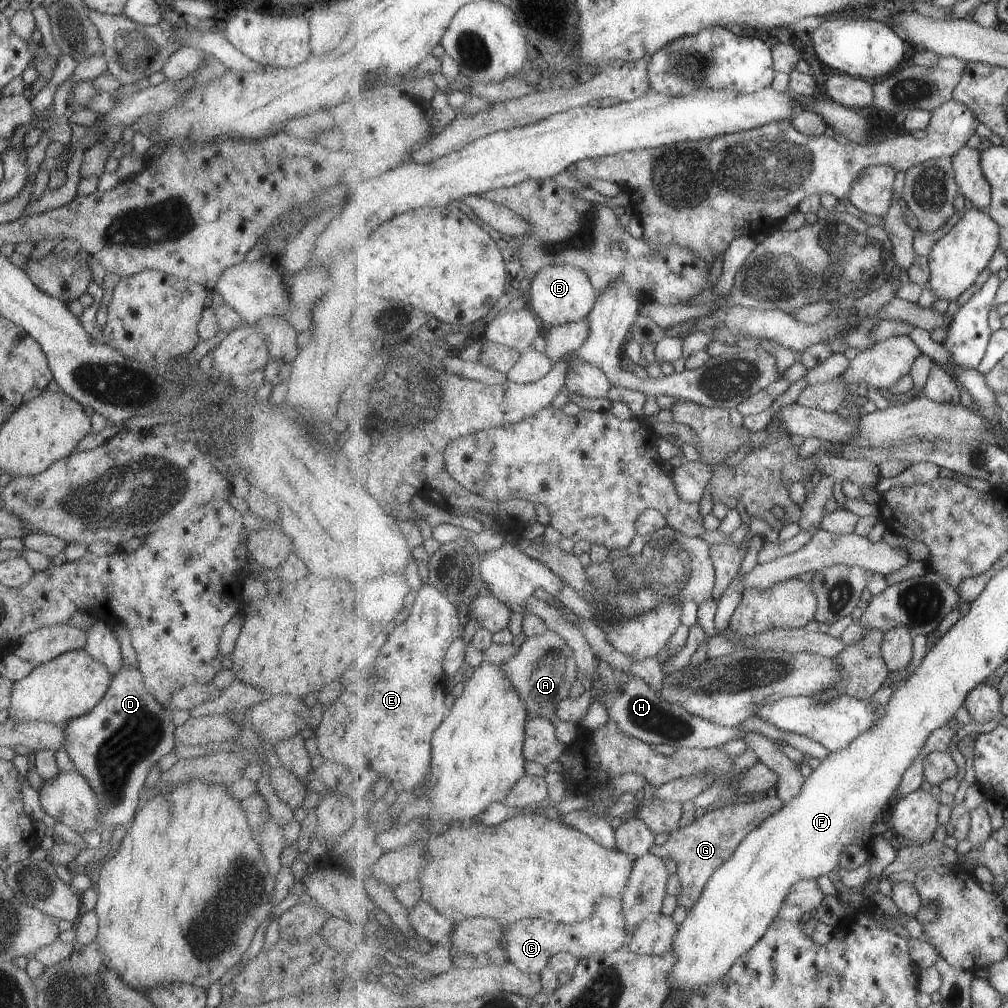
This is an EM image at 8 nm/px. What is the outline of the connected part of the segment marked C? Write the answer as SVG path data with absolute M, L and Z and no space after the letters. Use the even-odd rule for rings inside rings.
M604 896L592 918L578 924L558 924L542 919L526 919L506 927L505 959L514 962L520 970L528 973L543 973L550 960L559 953L574 954L578 960L586 960L600 954L612 954L629 947L632 941L628 934L624 899L620 896Z

